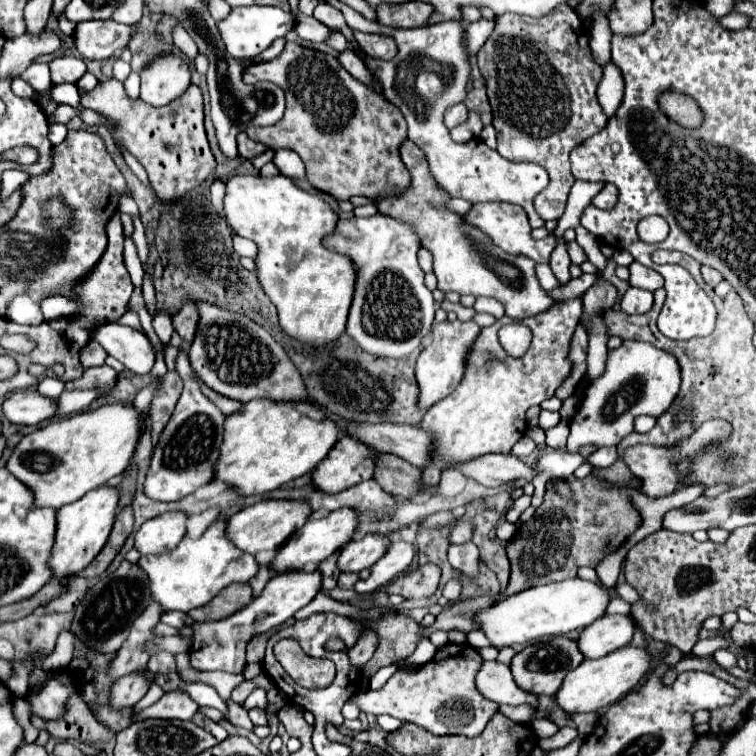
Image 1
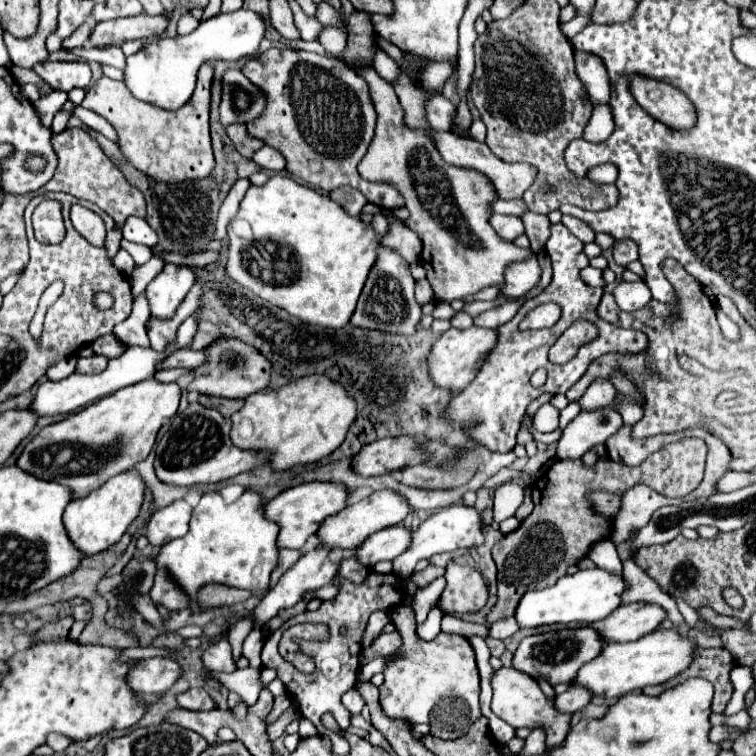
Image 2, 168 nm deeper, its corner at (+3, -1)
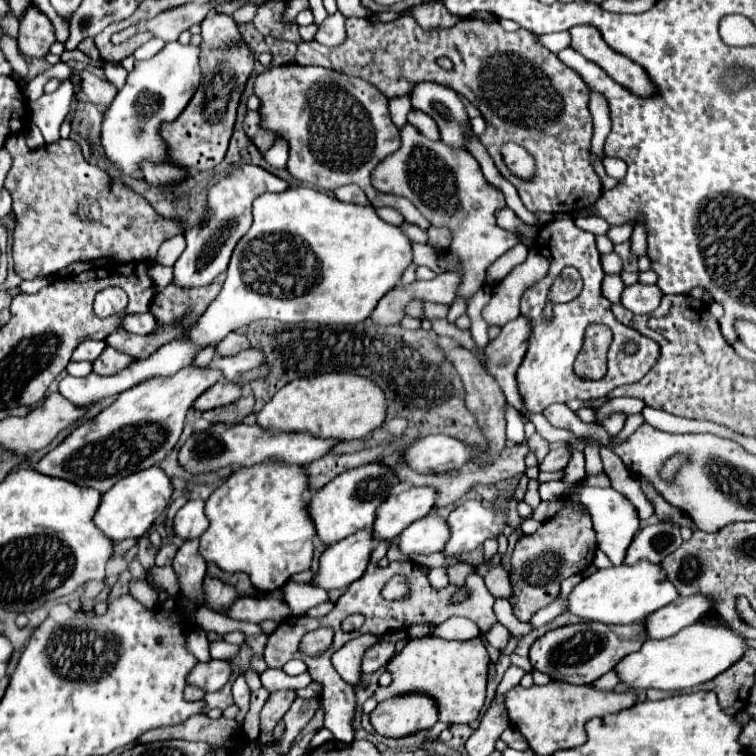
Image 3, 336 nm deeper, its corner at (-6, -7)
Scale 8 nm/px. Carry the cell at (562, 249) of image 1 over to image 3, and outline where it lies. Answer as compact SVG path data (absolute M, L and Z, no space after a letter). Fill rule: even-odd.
M571 218L551 220L537 234L537 250L541 250L541 254L547 256L549 272L545 278L541 278L533 286L529 286L521 298L521 314L525 314L533 320L529 350L527 350L523 362L517 370L517 386L519 386L521 398L525 400L527 408L531 412L541 412L553 402L569 402L575 398L593 400L593 398L607 396L617 386L633 384L633 382L641 380L651 370L651 366L655 364L655 360L659 356L659 344L655 340L649 340L647 336L639 334L637 330L615 320L615 316L611 312L611 302L601 294L601 280L603 280L605 272L601 270L599 250L595 246L595 236L577 228ZM565 266L575 266L581 272L583 290L573 302L567 302L563 306L553 306L553 318L545 318L543 308L547 304L547 290ZM589 324L605 324L611 330L615 330L615 338L613 338L609 352L607 352L609 372L605 374L605 378L601 378L597 382L595 380L581 380L573 372L573 362L575 362L575 358L583 346L585 328ZM627 340L637 342L637 346L639 346L637 354L627 356L623 352L623 344Z

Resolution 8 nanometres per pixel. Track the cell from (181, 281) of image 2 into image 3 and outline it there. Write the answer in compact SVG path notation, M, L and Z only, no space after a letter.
M243 164L225 178L221 178L219 182L215 182L207 194L205 220L185 234L187 248L173 266L175 268L173 282L181 288L197 288L211 284L217 274L227 270L235 244L251 226L251 202L263 192L285 192L287 188L289 184L285 180L255 164Z

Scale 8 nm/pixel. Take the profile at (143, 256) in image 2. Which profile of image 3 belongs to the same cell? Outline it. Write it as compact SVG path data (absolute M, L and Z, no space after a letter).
M153 262L151 268L149 268L149 276L151 276L151 280L155 282L157 292L161 292L161 290L173 280L173 268Z

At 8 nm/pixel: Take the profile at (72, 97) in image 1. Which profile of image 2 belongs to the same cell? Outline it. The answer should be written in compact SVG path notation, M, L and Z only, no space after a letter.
M54 90L48 96L40 97L36 102L32 103L43 126L51 128L52 120L62 108L62 104L66 102L66 98L68 98L66 92Z

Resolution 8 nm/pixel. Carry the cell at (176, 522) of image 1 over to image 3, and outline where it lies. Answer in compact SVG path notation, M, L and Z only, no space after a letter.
M189 500L173 520L173 532L183 540L199 538L207 526L209 520L205 516L205 500Z

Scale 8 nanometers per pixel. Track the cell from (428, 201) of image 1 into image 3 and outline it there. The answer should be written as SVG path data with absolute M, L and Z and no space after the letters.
M411 124L401 128L401 148L373 170L373 186L381 192L405 196L433 226L447 226L453 230L449 252L461 258L461 264L453 270L463 276L457 296L471 298L483 286L485 270L501 254L519 244L513 232L495 224L495 210L505 206L505 198L499 190L487 184L479 162L467 150L453 150L439 140L433 142L421 136Z

